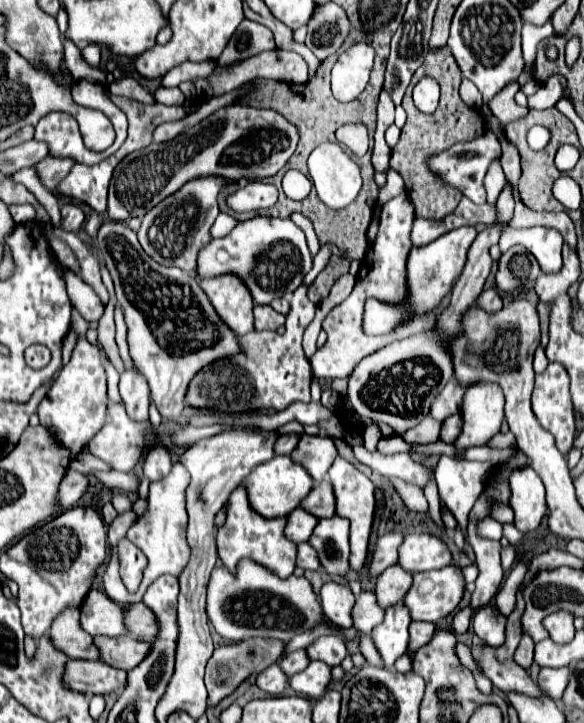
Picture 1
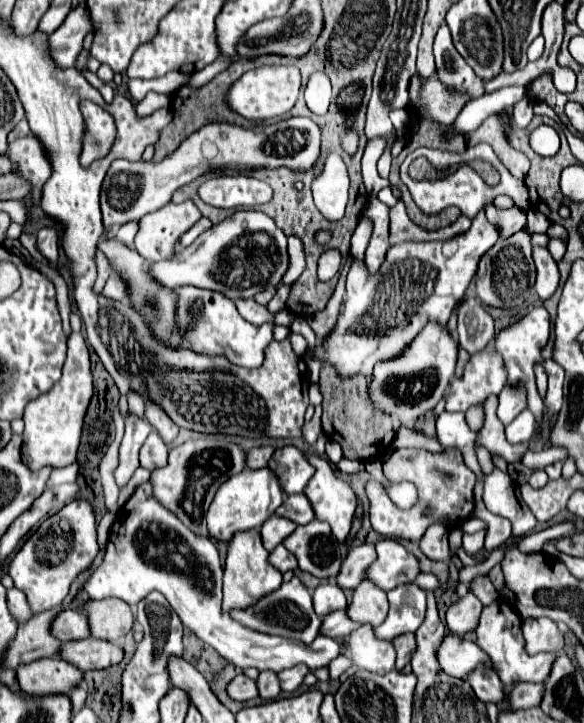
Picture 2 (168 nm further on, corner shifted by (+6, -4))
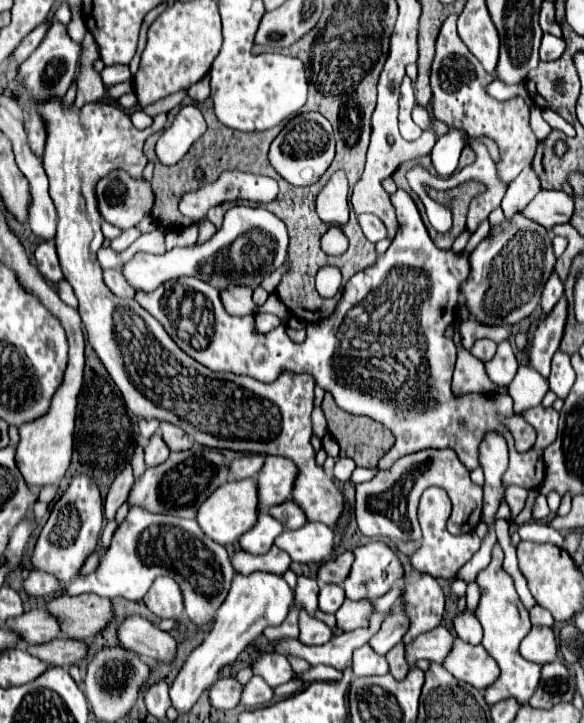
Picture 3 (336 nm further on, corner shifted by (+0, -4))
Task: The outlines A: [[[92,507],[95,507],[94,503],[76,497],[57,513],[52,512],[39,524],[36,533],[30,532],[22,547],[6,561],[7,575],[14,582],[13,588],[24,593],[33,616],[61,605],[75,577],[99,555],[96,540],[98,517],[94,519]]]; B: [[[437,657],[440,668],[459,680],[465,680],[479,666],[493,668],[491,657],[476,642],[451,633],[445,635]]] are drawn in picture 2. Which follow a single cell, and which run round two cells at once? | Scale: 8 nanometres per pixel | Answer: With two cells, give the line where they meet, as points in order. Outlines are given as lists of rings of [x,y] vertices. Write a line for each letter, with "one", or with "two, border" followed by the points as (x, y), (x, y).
A: one
B: one

